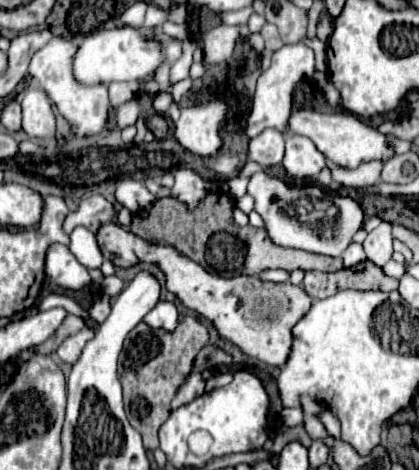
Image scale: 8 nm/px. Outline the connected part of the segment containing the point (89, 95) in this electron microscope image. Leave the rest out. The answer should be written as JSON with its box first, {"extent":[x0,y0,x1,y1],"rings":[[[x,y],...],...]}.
{"extent":[29,37,111,137],"rings":[[[53,37],[43,49],[39,49],[33,55],[33,59],[29,63],[29,73],[47,91],[51,101],[57,105],[59,113],[71,125],[71,131],[77,137],[91,137],[91,135],[99,135],[103,131],[111,105],[109,105],[109,99],[107,99],[107,87],[105,85],[85,87],[85,85],[81,85],[73,79],[71,63],[73,63],[75,51],[77,51],[77,47],[71,41],[67,41],[63,37]]]}

